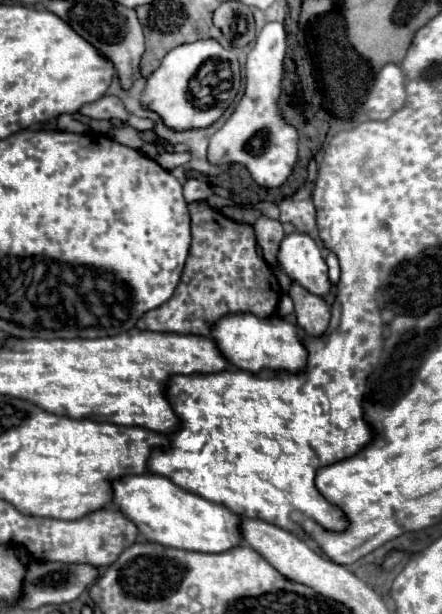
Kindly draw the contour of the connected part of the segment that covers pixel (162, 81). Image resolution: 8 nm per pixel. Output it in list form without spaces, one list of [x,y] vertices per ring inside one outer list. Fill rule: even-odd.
[[[207,39],[207,41],[197,41],[197,43],[187,43],[187,45],[181,45],[181,47],[175,47],[173,51],[169,51],[159,69],[147,79],[147,85],[141,93],[141,107],[145,109],[151,109],[155,111],[165,127],[173,129],[173,131],[189,131],[189,129],[205,129],[209,125],[213,125],[221,115],[223,111],[229,107],[229,103],[235,99],[237,95],[237,89],[239,89],[239,61],[235,57],[235,53],[231,49],[225,49],[221,47],[217,41],[213,39]],[[207,59],[221,59],[221,61],[229,61],[231,65],[231,71],[233,71],[233,77],[231,77],[231,89],[229,89],[229,101],[225,103],[219,103],[219,105],[213,105],[205,111],[199,111],[191,101],[189,101],[189,79],[197,73],[197,69],[207,61]]]

